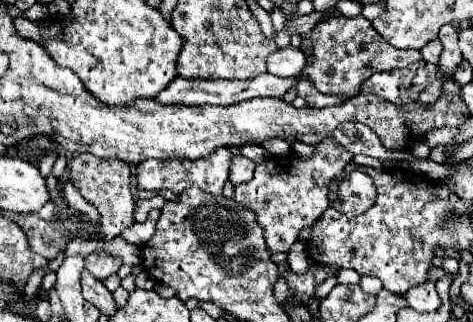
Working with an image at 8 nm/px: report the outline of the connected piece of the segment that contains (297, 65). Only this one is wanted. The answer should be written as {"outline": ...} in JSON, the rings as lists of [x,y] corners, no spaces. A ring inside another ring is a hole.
{"outline":[[[289,45],[289,47],[283,47],[269,55],[267,69],[271,75],[277,75],[277,77],[295,77],[301,73],[305,63],[307,61],[305,61],[303,51]]]}

